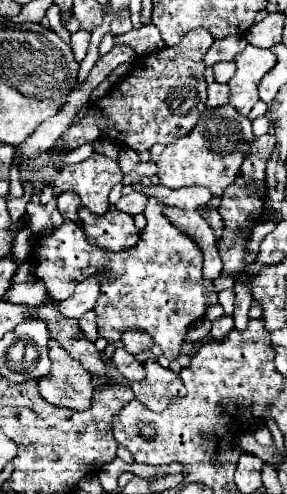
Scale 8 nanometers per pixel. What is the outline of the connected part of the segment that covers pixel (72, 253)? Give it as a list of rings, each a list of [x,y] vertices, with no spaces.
[[[156,198],[148,200],[144,216],[148,224],[140,234],[140,242],[124,252],[104,252],[88,244],[84,230],[68,220],[46,236],[32,236],[34,272],[36,278],[46,284],[52,300],[66,300],[74,294],[76,284],[88,276],[104,274],[94,308],[100,336],[114,342],[120,340],[122,332],[140,328],[150,334],[168,360],[176,360],[186,340],[188,326],[202,318],[208,306],[218,304],[218,296],[212,280],[202,276],[202,250],[188,234],[170,224]]]

